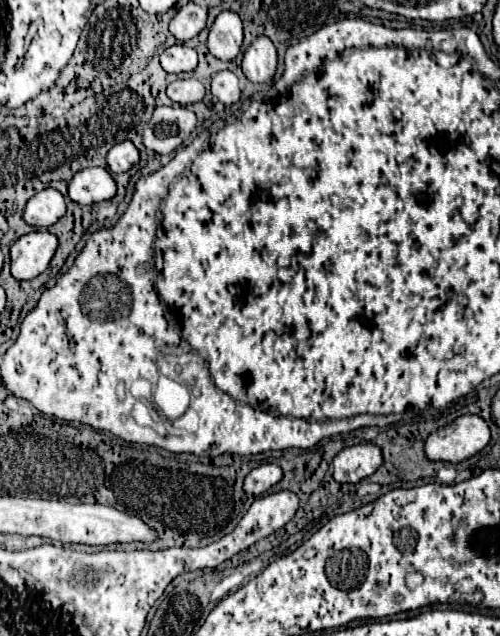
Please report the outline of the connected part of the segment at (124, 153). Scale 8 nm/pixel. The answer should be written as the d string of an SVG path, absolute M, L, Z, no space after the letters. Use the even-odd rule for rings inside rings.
M129 139L113 145L107 153L107 165L109 165L109 171L113 173L129 171L137 161L139 161L139 151Z

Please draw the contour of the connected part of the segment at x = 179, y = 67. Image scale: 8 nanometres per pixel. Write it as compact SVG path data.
M175 43L161 53L161 67L167 73L191 73L197 67L197 53L183 43Z

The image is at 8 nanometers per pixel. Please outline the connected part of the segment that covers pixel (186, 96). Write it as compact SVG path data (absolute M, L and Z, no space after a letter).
M195 77L177 79L177 81L169 83L169 87L167 87L167 97L175 103L181 103L181 105L197 103L203 99L203 95L205 95L205 87Z

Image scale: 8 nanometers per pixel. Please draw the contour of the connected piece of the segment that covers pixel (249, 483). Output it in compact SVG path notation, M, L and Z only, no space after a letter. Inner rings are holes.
M267 463L267 465L259 465L255 467L243 483L243 491L247 495L263 495L267 489L271 489L279 479L283 477L283 471L279 465Z

